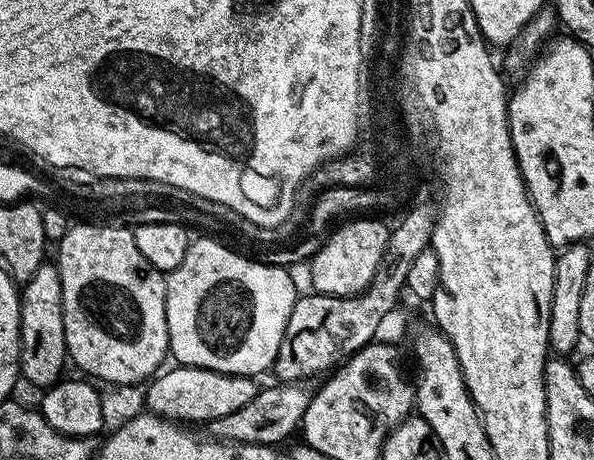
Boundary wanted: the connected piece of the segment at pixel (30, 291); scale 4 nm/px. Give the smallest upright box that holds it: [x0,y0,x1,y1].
[19,265,69,389]

